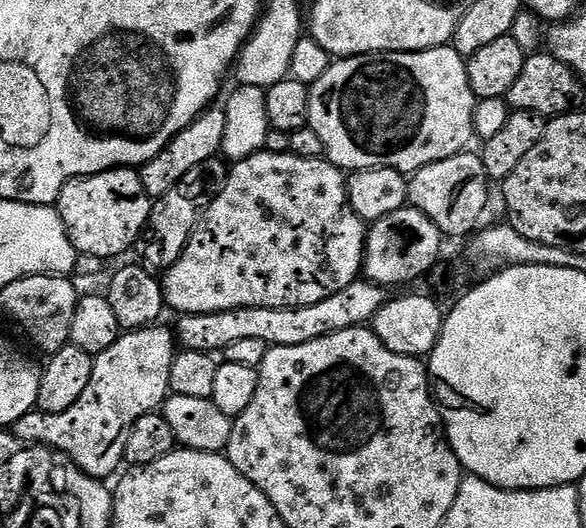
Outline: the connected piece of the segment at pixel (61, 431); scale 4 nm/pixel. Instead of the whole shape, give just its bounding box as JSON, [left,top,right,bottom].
[16,326,175,481]

